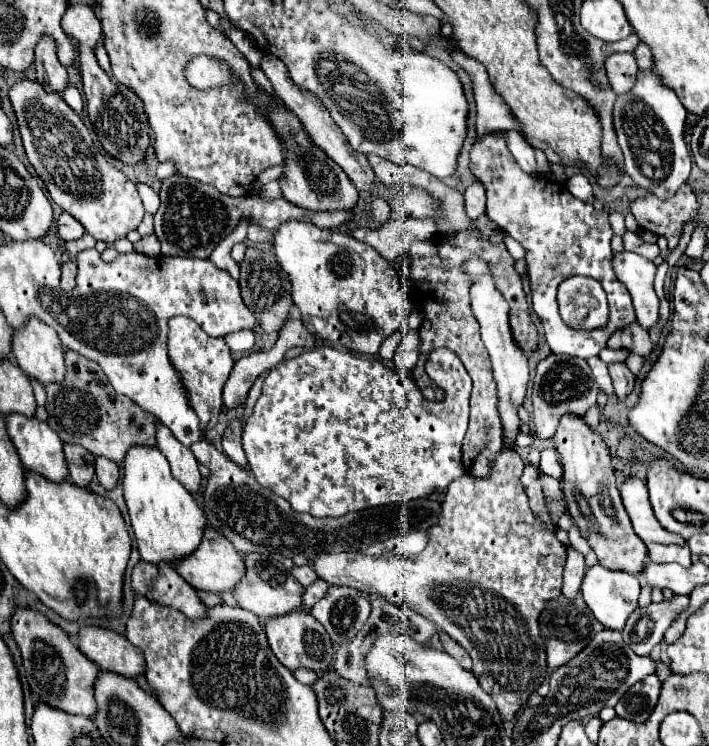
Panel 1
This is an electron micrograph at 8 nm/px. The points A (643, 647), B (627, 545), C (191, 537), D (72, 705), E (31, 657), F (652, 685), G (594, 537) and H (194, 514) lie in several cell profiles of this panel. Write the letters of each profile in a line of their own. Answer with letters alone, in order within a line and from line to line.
A
B G
C H
D E
F

